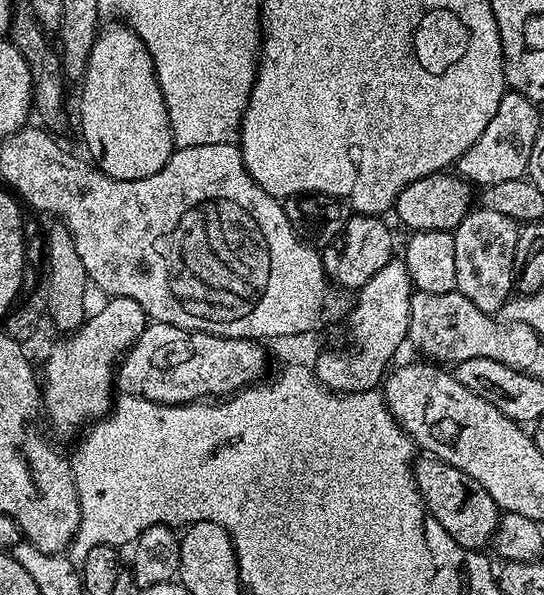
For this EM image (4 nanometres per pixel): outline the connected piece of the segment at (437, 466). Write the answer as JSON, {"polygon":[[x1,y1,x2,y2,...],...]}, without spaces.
{"polygon":[[431,455,420,456,414,461,416,486,430,515,434,515,434,519,438,519,438,523,450,531,450,539,454,539,454,543,464,549,483,550,483,545,487,546,500,528,502,510,496,506,494,499,490,499,486,487,482,487,478,479,470,479,466,471,458,471,458,467]]}

